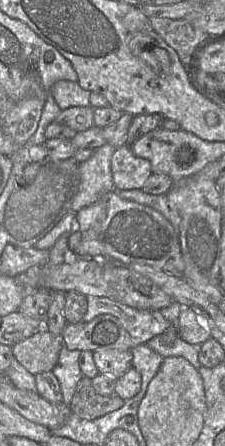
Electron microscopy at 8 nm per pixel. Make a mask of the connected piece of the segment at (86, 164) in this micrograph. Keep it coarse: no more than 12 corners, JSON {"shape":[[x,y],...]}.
{"shape":[[106,143],[80,163],[81,182],[71,212],[116,190],[115,149]]}

